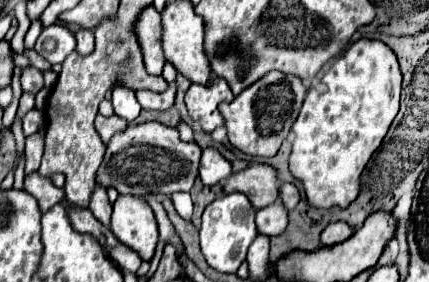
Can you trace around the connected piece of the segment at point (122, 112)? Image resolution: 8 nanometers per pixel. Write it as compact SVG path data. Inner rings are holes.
M114 84L112 88L112 104L114 104L114 112L120 118L126 118L128 122L132 122L138 114L140 114L140 104L136 100L134 90L122 86L122 84Z

